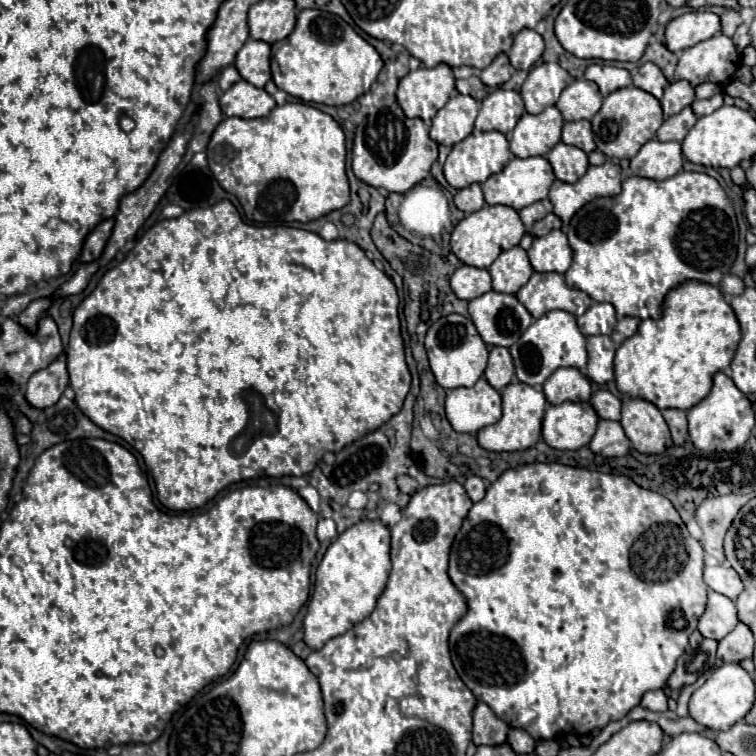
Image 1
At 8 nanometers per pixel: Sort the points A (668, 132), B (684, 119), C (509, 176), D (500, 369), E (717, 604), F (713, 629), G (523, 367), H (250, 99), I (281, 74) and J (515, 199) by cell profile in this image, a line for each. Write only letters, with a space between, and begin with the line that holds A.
A B
C J
D
E F
G
H
I

